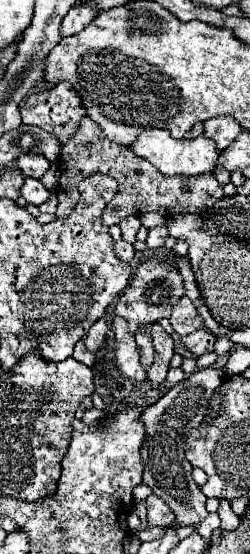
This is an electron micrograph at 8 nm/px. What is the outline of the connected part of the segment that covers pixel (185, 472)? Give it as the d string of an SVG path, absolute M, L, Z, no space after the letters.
M217 367L197 369L191 373L189 379L175 385L171 391L167 391L157 403L153 403L145 413L143 421L147 425L147 441L143 443L143 483L153 489L155 495L159 495L171 511L177 515L177 523L181 527L187 525L199 525L209 513L205 509L205 495L201 493L201 487L191 477L191 463L185 459L183 453L183 441L189 433L189 429L197 427L203 417L207 403L217 387L223 383L223 371Z

